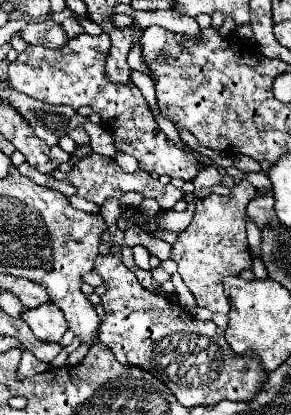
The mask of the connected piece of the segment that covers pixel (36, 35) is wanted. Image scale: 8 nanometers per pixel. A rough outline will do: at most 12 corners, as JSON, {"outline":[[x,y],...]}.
{"outline":[[54,20],[28,24],[22,38],[28,44],[60,48],[68,42]]}

